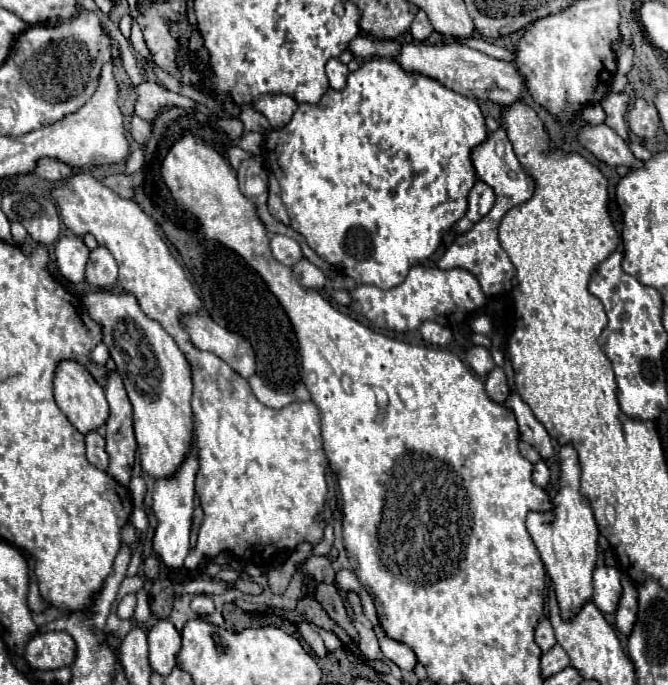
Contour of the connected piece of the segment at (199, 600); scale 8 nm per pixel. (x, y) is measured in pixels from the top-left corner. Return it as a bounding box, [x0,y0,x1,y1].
[191,595,215,617]

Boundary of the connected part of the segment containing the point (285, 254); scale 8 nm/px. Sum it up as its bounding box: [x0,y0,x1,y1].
[271,233,303,267]

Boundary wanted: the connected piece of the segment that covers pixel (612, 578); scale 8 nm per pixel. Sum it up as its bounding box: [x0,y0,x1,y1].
[593,567,623,613]

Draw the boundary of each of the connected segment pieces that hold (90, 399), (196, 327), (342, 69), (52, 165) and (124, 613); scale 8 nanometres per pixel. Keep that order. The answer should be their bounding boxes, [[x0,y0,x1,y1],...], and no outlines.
[[55,361,109,435],[183,313,255,377],[325,59,349,91],[35,159,73,183],[117,595,135,619]]

